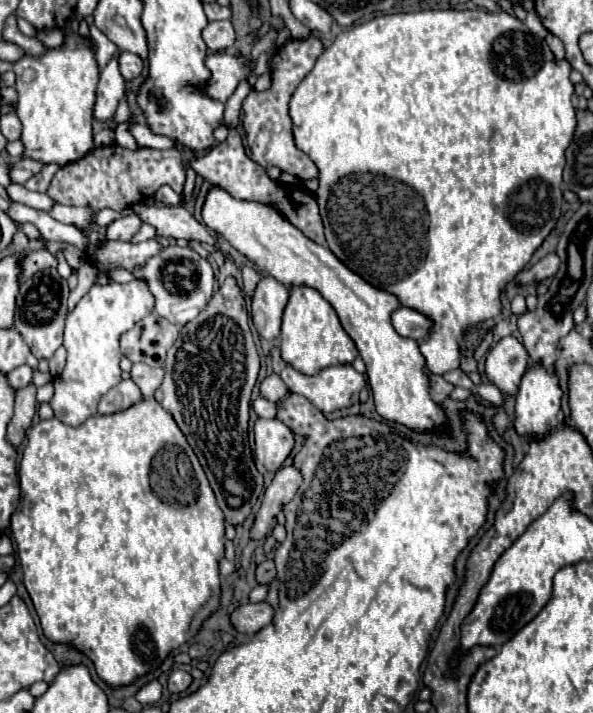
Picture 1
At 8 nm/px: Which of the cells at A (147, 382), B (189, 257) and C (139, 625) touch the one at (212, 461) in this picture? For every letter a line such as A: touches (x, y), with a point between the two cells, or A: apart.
A: touches (163, 377)
B: touches (201, 311)
C: touches (196, 457)

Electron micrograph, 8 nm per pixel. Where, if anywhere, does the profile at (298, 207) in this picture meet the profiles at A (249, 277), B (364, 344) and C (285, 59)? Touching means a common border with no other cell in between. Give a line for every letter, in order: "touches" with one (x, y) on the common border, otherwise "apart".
A: apart
B: touches (272, 207)
C: touches (256, 162)

